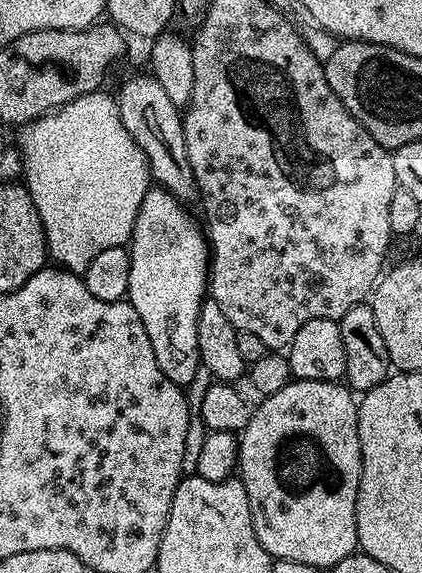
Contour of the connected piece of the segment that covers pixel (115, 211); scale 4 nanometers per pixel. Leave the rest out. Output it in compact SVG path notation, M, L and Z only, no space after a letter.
M85 94L17 131L24 185L40 212L46 248L59 267L85 271L106 248L129 243L140 200L151 189L144 152L128 136L115 95Z

